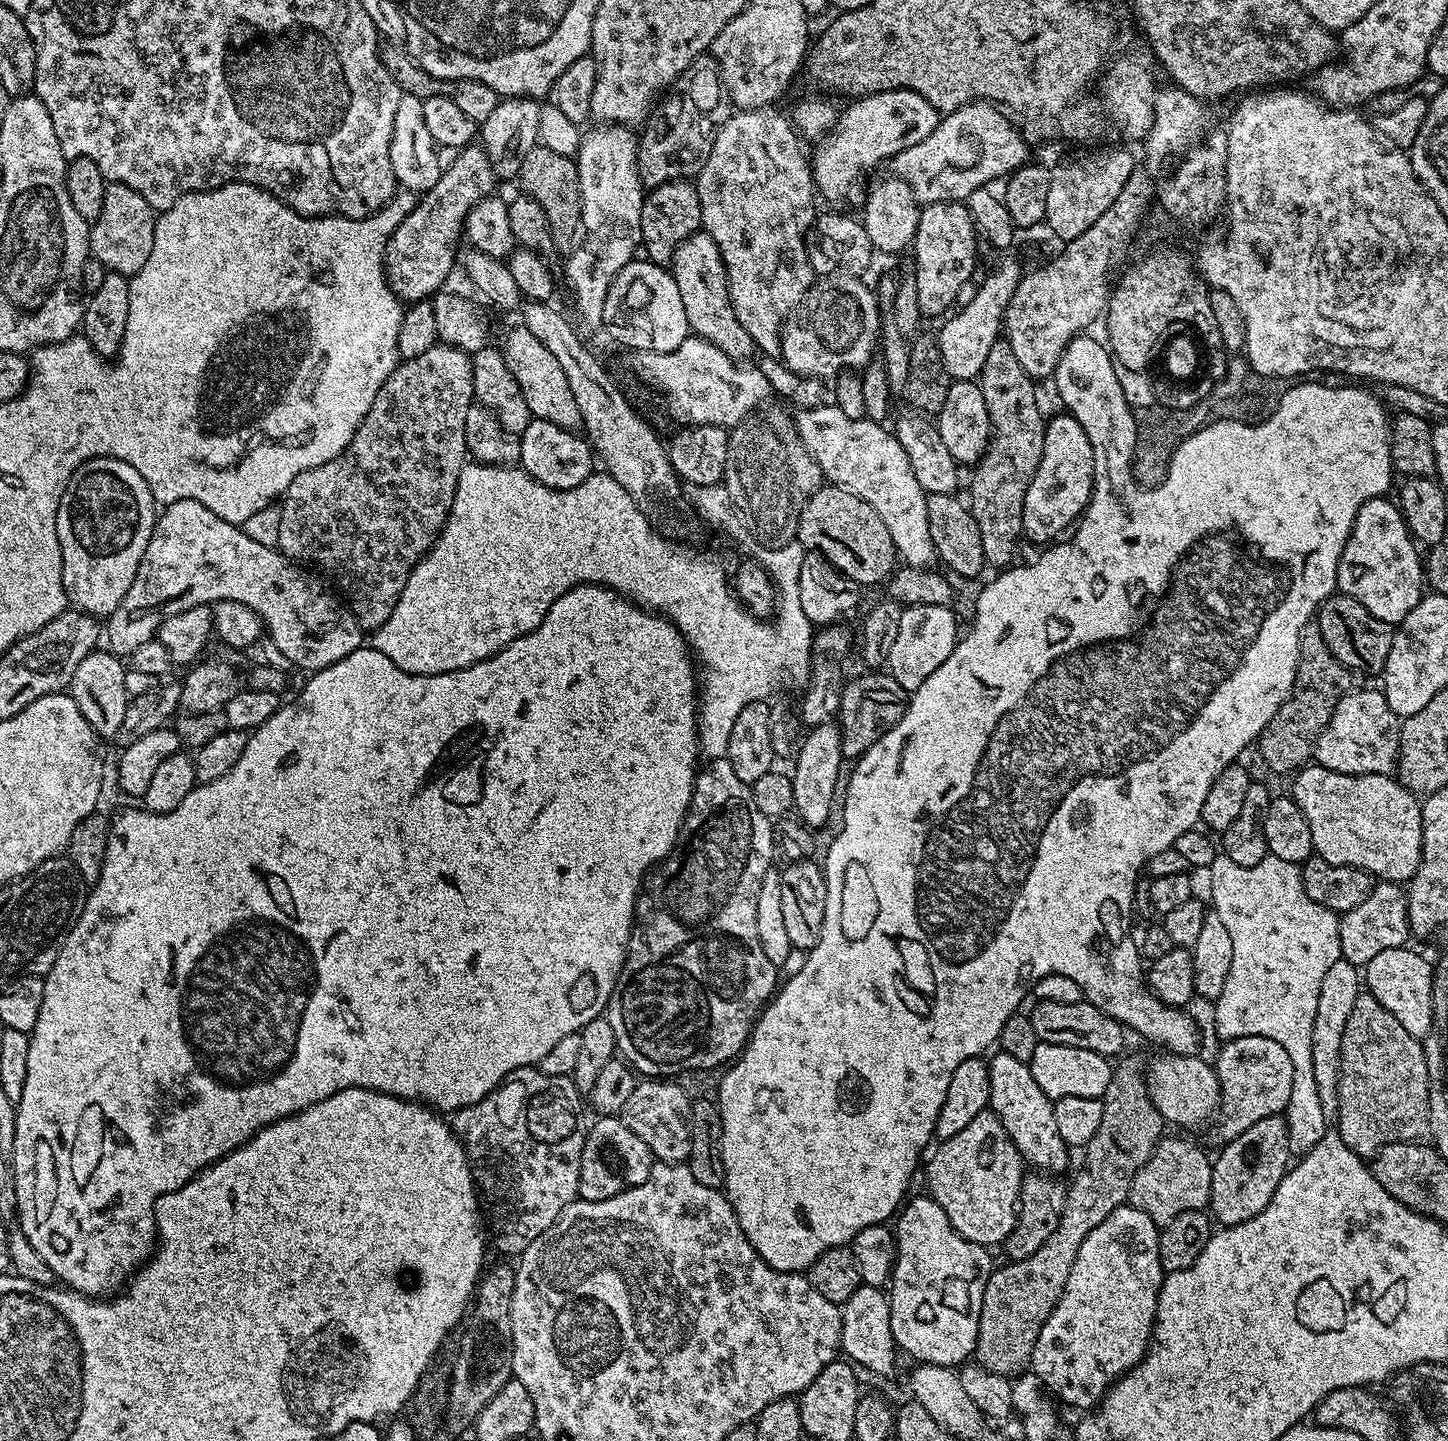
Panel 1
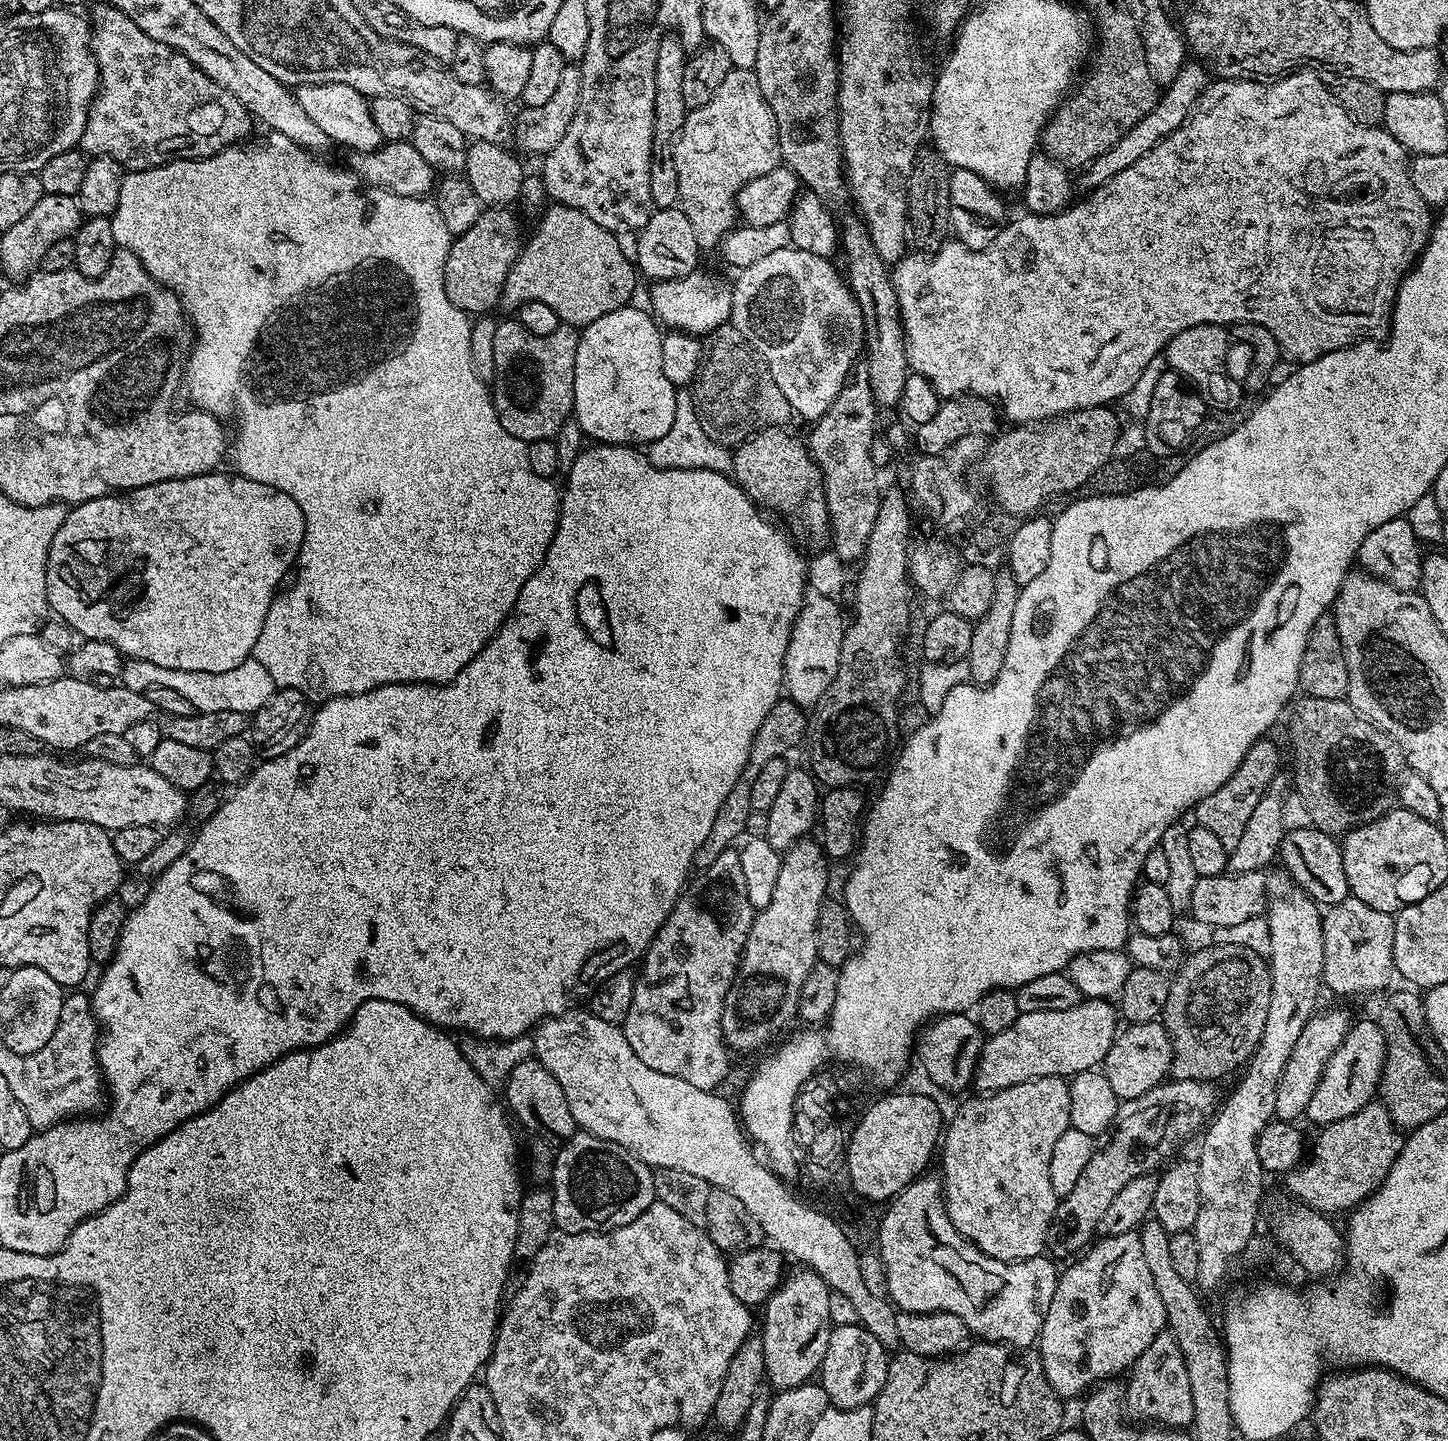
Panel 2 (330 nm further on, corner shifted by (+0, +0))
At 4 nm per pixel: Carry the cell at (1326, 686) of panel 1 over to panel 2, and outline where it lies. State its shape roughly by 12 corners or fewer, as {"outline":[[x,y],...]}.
{"outline":[[1347,699],[1291,709],[1294,788],[1340,838],[1397,807],[1406,765]]}

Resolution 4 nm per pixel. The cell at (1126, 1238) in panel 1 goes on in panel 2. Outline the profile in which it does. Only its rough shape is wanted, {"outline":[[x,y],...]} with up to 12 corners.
{"outline":[[1136,1232],[1059,1273],[1038,1337],[1061,1398],[1166,1328]]}

